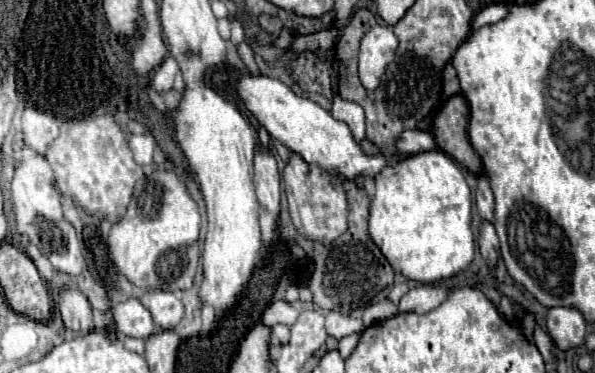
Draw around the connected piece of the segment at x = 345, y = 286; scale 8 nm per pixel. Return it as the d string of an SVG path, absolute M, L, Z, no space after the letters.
M343 182L349 196L349 230L339 236L333 244L323 246L315 244L315 272L311 278L313 302L323 310L337 310L341 314L349 314L351 310L363 308L371 304L371 300L391 282L393 284L393 268L375 246L369 236L369 196L365 190L357 188L353 182Z

